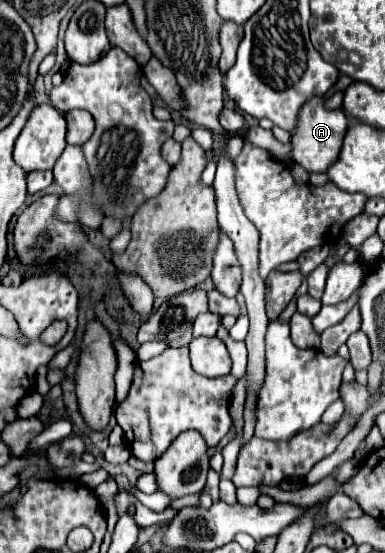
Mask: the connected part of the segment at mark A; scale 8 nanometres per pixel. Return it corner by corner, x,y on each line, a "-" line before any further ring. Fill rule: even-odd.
320,96
310,98
300,110
300,120
298,120
296,132
292,134
292,160
310,174
326,172
326,168
330,168
330,164
334,164
334,160
338,160
338,152
342,148
346,130
348,130
348,120
342,110
326,112
324,98
320,98

